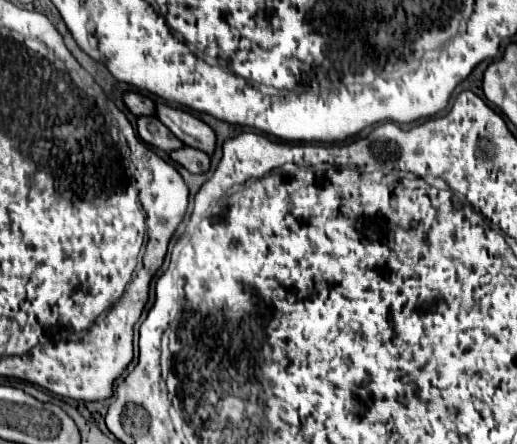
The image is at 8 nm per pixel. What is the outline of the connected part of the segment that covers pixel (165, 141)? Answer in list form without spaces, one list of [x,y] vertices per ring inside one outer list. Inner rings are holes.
[[[145,115],[137,117],[137,133],[145,143],[163,149],[167,153],[177,147],[183,147],[183,143],[157,117],[145,117]]]

